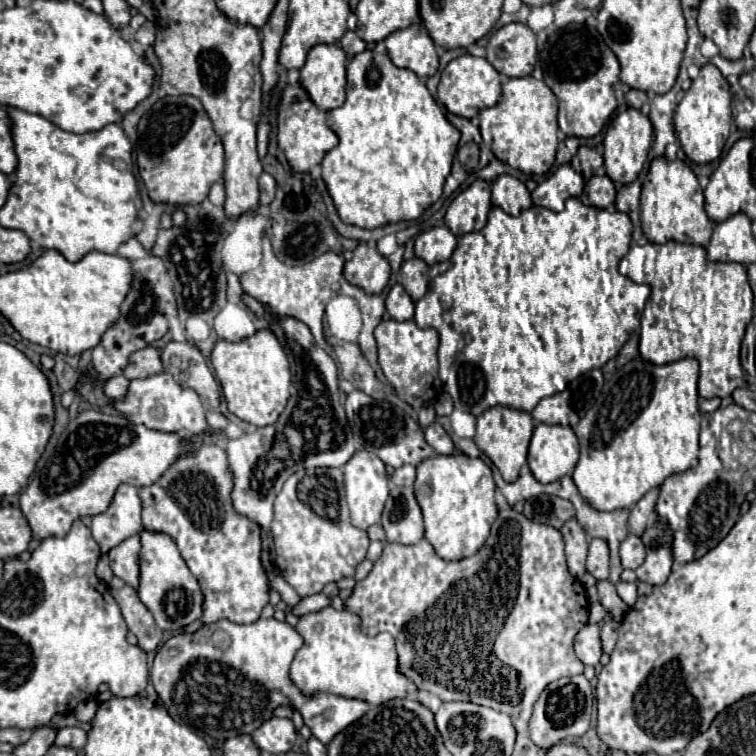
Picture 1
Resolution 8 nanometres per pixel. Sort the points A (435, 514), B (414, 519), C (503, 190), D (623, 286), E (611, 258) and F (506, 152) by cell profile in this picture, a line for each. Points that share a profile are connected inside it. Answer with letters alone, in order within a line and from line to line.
A
B
C
D E
F

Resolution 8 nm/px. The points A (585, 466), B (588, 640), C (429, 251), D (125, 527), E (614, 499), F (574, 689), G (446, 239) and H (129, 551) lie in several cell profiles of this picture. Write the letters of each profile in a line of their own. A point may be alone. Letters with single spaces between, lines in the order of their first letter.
A E
B
C G
D
F
H

